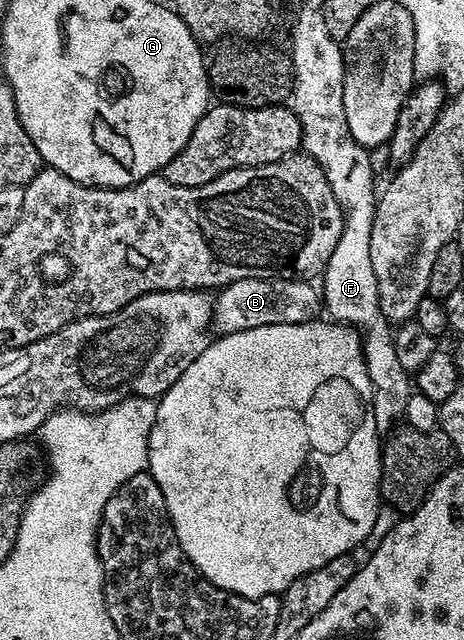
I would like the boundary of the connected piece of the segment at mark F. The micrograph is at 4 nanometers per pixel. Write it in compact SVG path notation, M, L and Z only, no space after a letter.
M307 16L303 24L293 24L292 33L289 55L291 63L298 68L289 104L301 122L301 148L321 166L337 202L343 207L341 238L337 238L337 246L333 246L333 254L321 273L321 304L325 312L327 308L326 315L332 321L348 324L362 333L364 362L371 383L373 418L380 431L387 432L406 417L403 415L407 412L407 406L412 403L413 380L397 360L397 351L394 350L395 332L382 314L378 280L373 272L371 239L377 188L375 192L375 172L371 169L372 153L362 148L353 134L349 134L349 122L345 122L344 49L340 41L334 40L325 24L315 20L315 16Z

